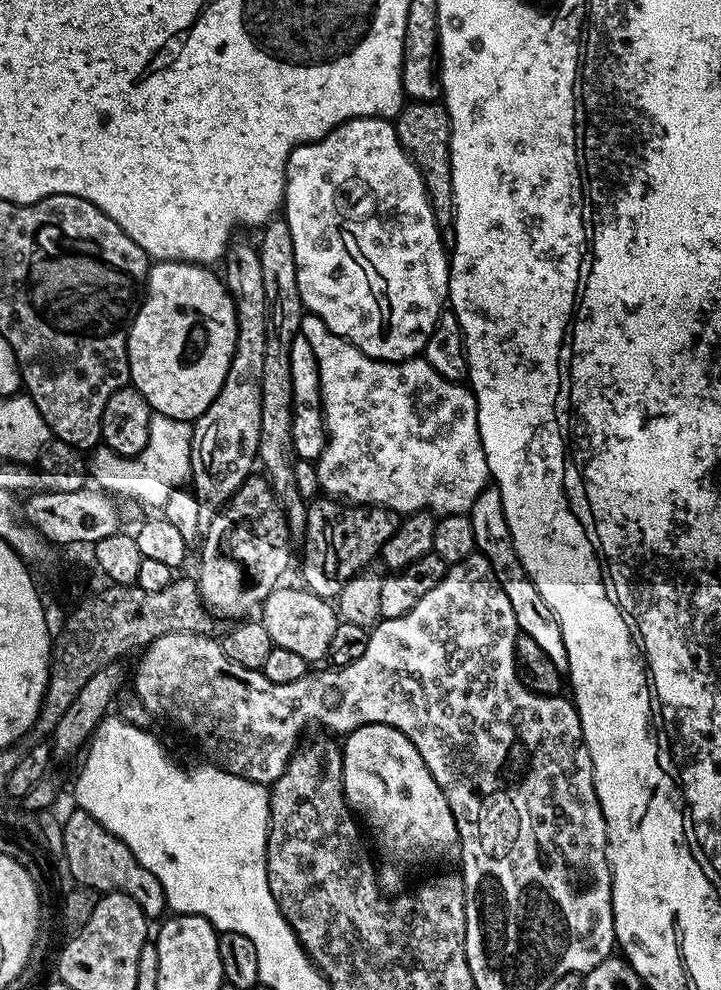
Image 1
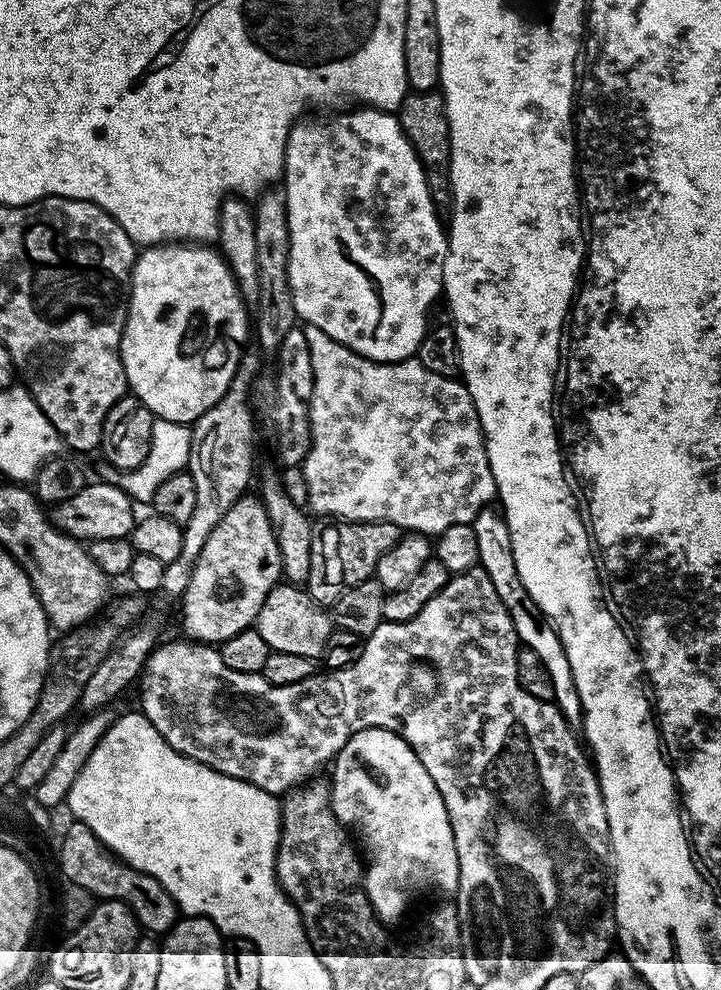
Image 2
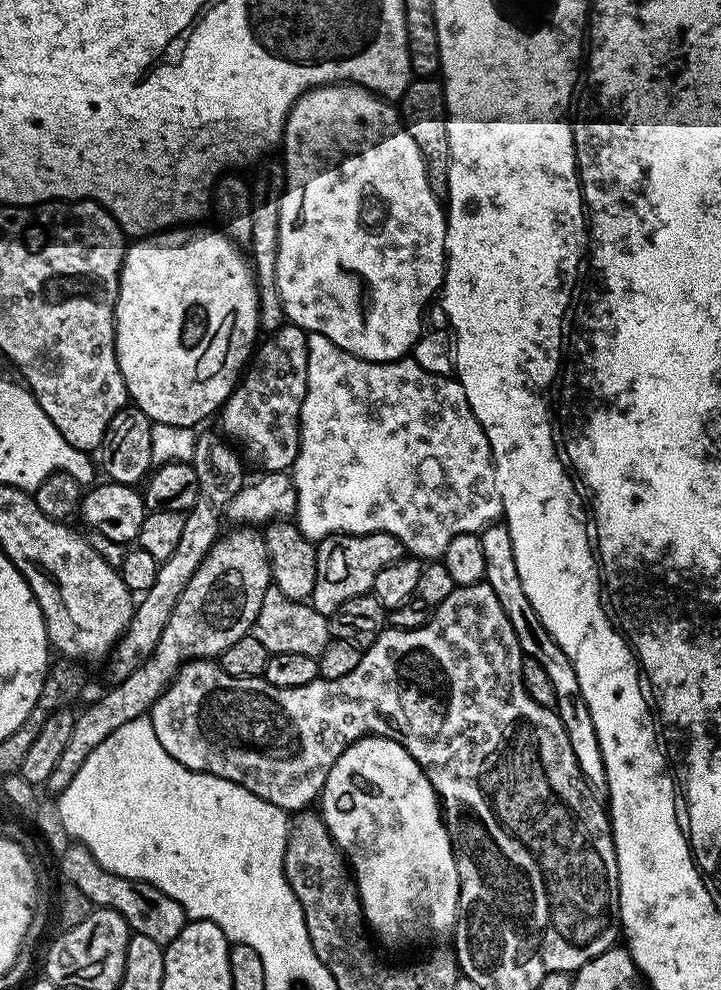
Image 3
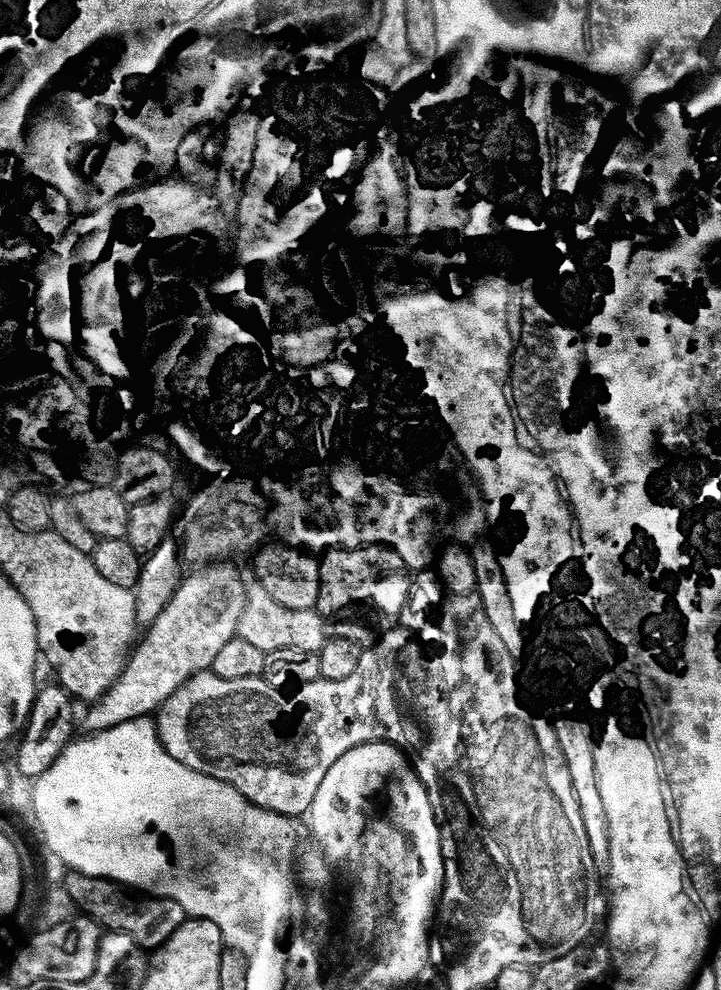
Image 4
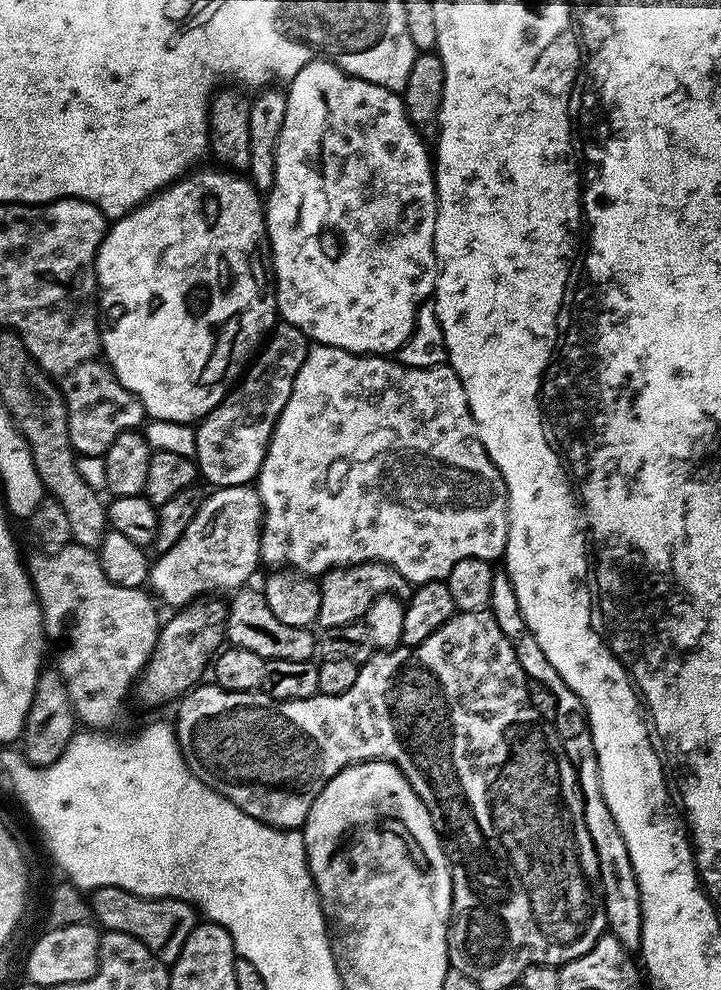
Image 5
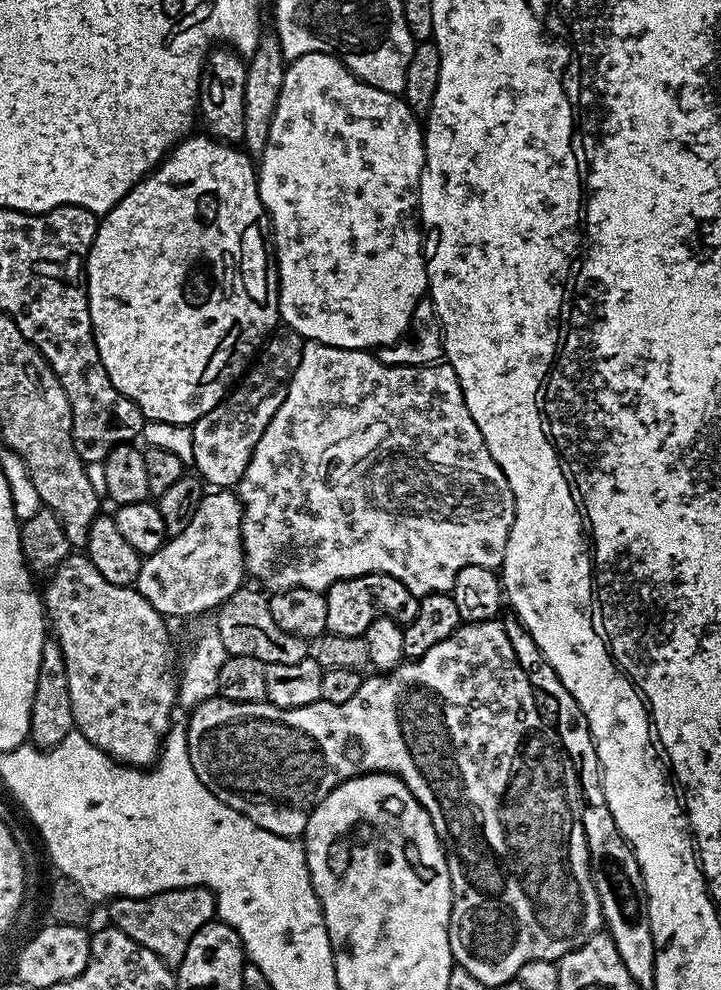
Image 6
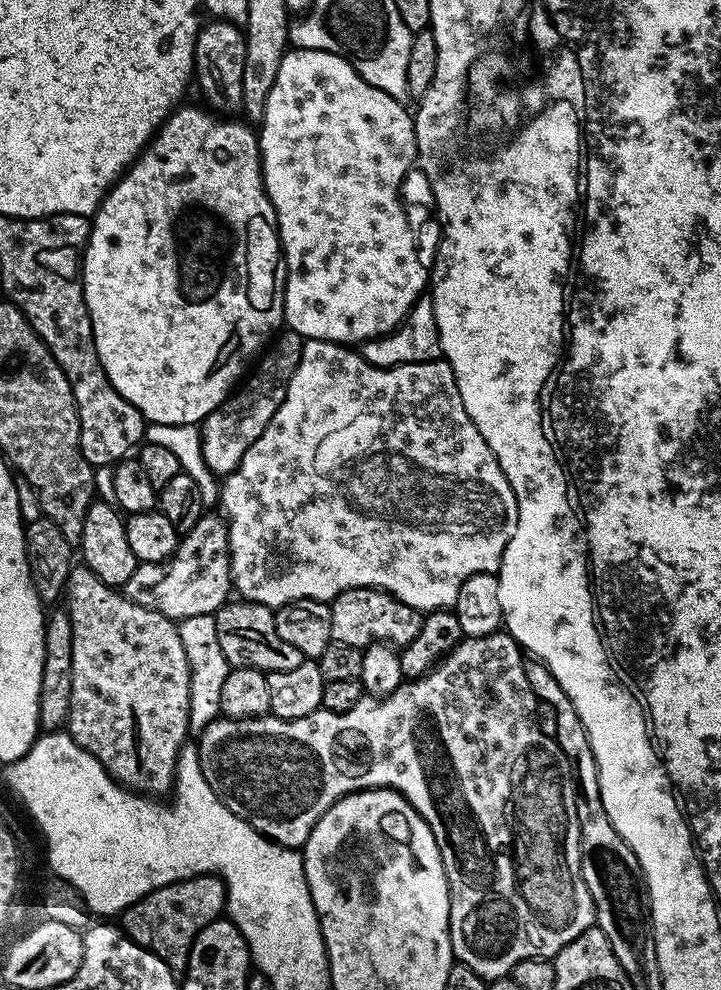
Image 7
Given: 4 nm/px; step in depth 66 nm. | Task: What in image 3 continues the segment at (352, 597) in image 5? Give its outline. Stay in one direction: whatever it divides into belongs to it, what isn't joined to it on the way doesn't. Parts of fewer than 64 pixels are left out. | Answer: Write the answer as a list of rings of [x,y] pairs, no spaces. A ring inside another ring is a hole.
[[[375,532],[361,536],[327,536],[316,544],[318,574],[314,578],[314,590],[310,603],[323,616],[332,617],[344,602],[359,595],[371,593],[378,570],[405,559],[406,549],[394,534]]]

